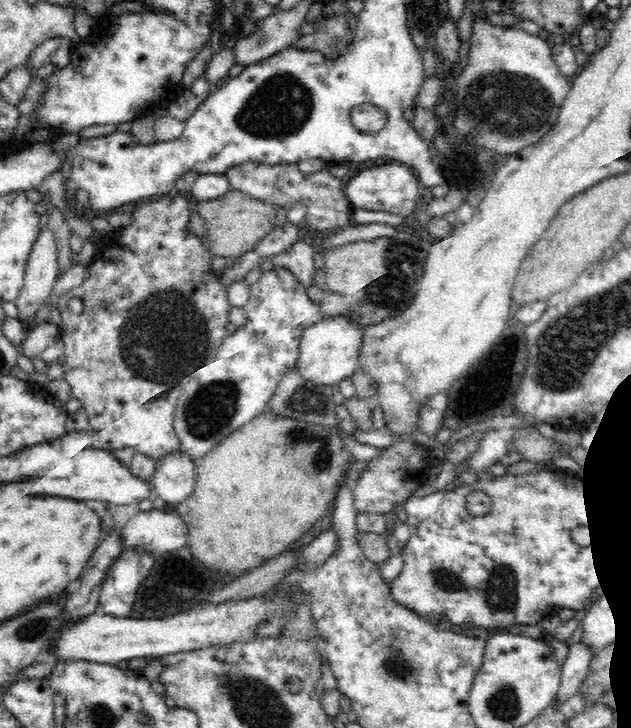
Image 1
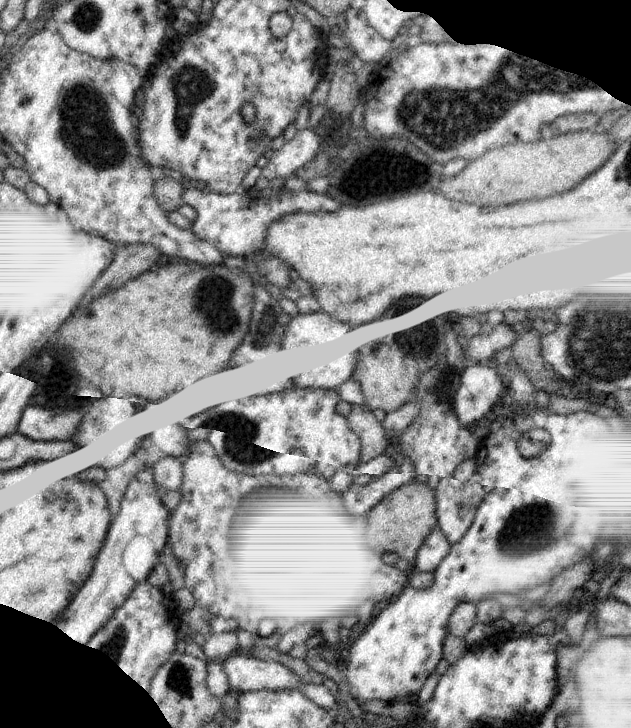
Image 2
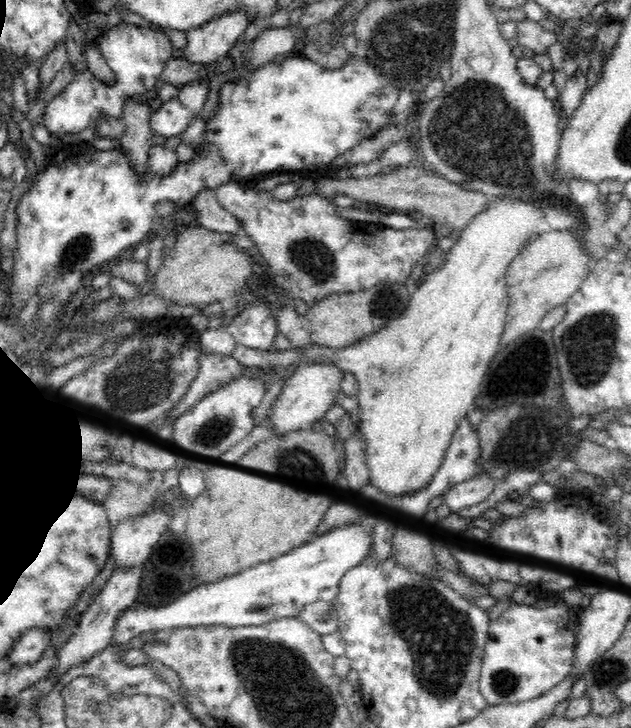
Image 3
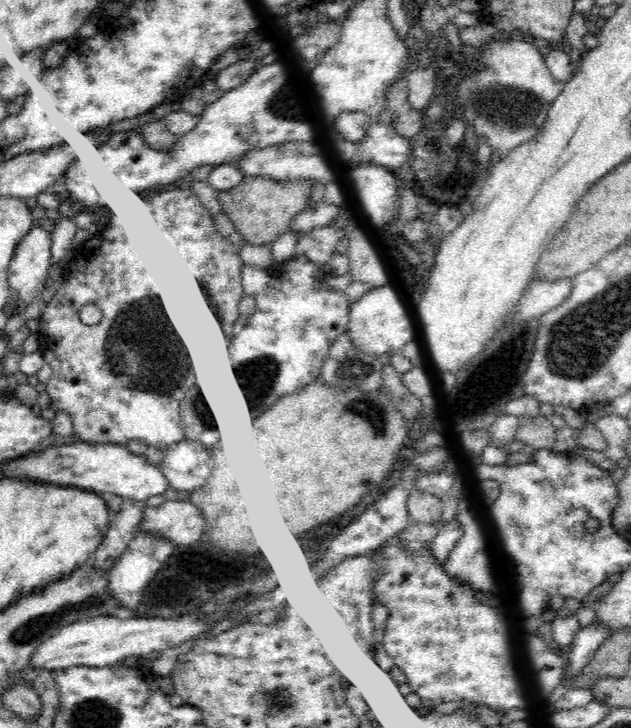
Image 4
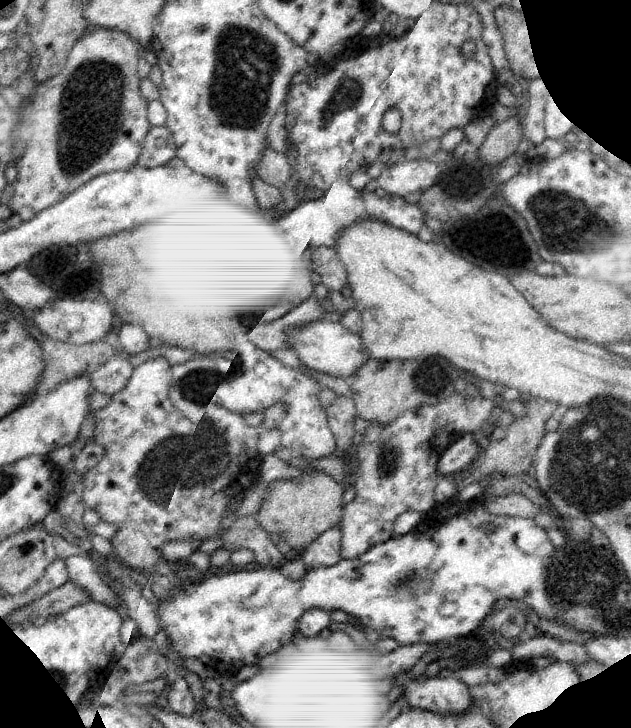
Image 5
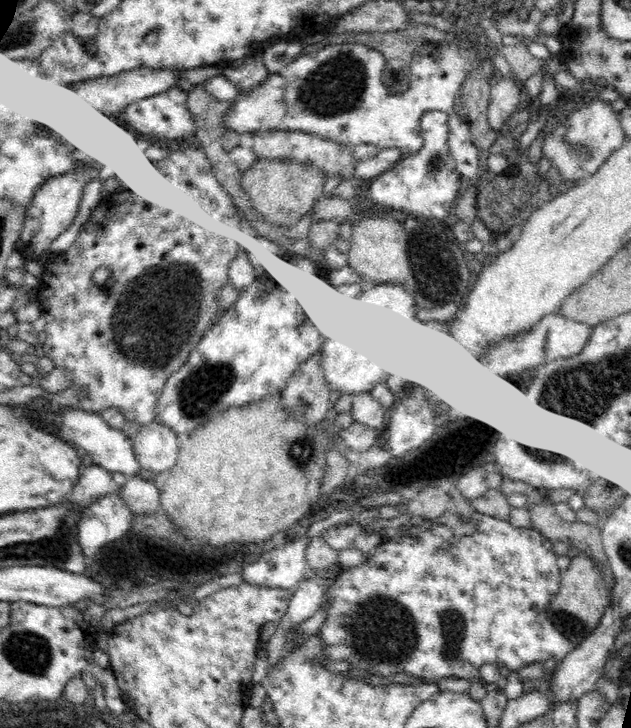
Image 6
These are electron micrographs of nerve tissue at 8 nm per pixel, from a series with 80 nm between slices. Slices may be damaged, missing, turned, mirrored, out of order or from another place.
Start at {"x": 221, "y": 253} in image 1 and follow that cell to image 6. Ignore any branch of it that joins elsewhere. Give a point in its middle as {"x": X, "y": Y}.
{"x": 284, "y": 194}

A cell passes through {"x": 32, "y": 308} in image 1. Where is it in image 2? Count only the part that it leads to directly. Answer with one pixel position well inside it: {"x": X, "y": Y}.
{"x": 249, "y": 674}

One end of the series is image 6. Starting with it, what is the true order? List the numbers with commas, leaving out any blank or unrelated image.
6, 4, 1, 2, 5, 3

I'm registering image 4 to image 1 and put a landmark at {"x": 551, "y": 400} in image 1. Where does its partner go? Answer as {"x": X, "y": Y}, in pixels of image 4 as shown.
{"x": 570, "y": 387}

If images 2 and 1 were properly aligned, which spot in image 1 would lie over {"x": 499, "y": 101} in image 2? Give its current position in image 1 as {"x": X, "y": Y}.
{"x": 615, "y": 304}

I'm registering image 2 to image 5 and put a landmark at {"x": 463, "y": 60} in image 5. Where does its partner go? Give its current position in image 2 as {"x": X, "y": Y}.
{"x": 278, "y": 29}

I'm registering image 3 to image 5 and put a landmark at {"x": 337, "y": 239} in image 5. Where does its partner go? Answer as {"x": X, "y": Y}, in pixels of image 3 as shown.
{"x": 381, "y": 475}

